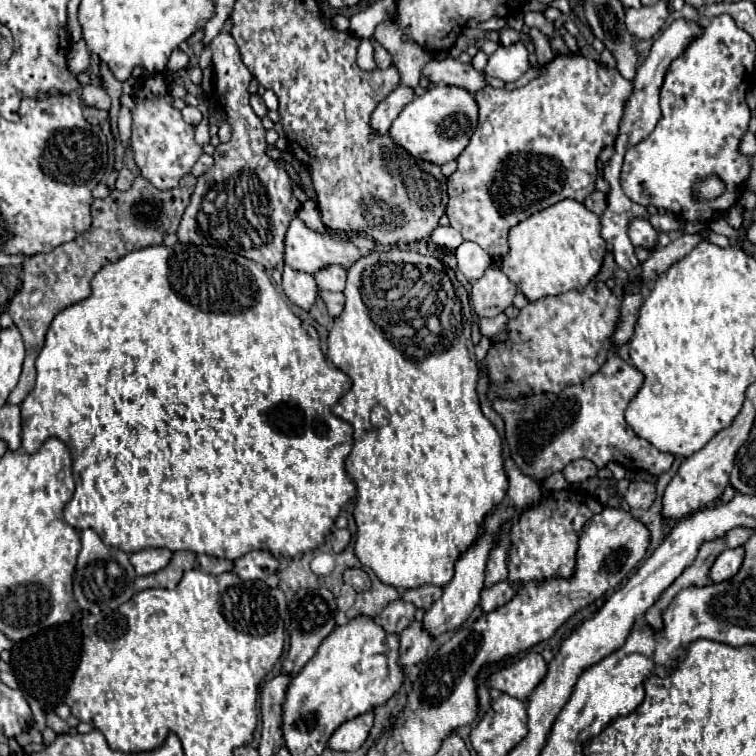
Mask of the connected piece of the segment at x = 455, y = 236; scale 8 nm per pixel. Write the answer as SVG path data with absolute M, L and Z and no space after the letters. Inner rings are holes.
M439 225L439 227L431 233L431 241L443 249L455 251L455 249L463 243L463 237L461 237L461 233L459 233L457 229L453 229L453 227L441 227L441 225Z

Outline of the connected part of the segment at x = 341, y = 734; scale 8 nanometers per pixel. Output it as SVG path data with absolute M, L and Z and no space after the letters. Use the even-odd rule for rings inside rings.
M367 711L351 721L345 721L331 737L329 747L335 751L357 751L369 735L373 725L373 711Z

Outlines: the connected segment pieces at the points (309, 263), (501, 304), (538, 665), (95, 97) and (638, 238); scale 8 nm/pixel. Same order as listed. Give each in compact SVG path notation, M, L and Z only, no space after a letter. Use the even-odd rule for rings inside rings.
M295 217L287 229L285 237L285 263L297 271L305 271L309 275L319 273L321 269L329 265L339 265L343 269L349 269L355 261L363 257L361 249L353 243L353 239L345 233L319 233L309 229L299 217Z
M487 269L481 279L471 285L471 307L477 317L495 317L503 313L517 289L501 269Z
M527 651L521 659L491 673L487 685L491 689L503 691L511 697L525 701L545 673L547 673L547 663L543 661L543 657L535 651Z
M85 85L83 87L83 101L87 105L93 105L97 109L109 109L111 107L111 97L107 95L107 91L103 87L95 87L95 85Z
M635 219L629 227L629 239L635 247L643 247L647 251L653 251L657 247L657 231L651 227L647 219Z

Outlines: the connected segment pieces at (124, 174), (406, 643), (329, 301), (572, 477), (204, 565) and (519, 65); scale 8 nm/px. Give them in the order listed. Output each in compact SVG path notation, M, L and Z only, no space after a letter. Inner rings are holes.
M123 167L123 169L119 169L117 183L115 183L115 189L119 189L119 191L125 191L125 189L129 189L129 187L131 187L131 181L133 181L133 173L131 173L127 167Z
M413 621L401 635L399 635L399 667L417 665L427 657L427 647L431 645L433 637L423 631L421 623Z
M321 291L321 297L323 297L325 305L327 305L327 311L329 311L331 319L337 319L341 315L341 311L343 311L343 305L345 305L343 293L323 293Z
M575 459L563 469L563 475L565 475L567 483L581 483L581 481L597 475L597 467L587 459Z
M199 555L197 559L201 563L201 569L211 575L221 575L221 573L227 573L233 569L233 561L229 561L229 559L217 559L217 557L209 557L209 555Z
M523 43L511 45L511 47L499 47L491 57L485 67L485 75L497 77L505 83L517 81L525 71L529 69L529 59L527 59L527 49Z

